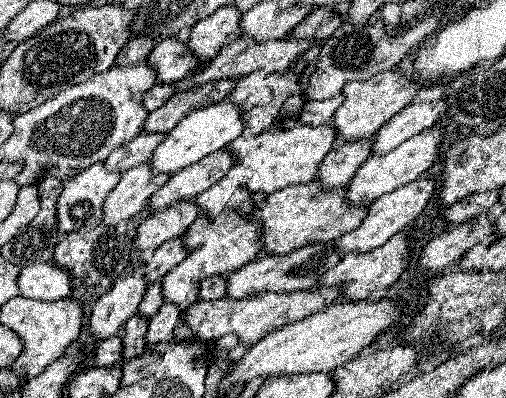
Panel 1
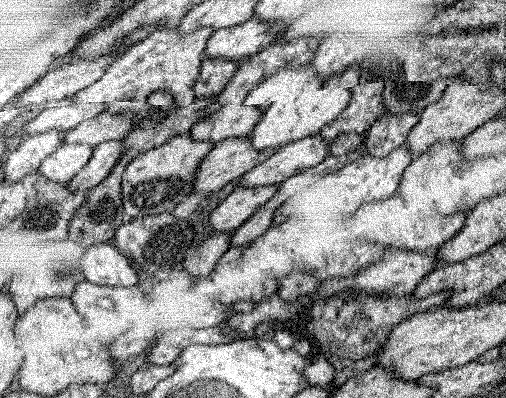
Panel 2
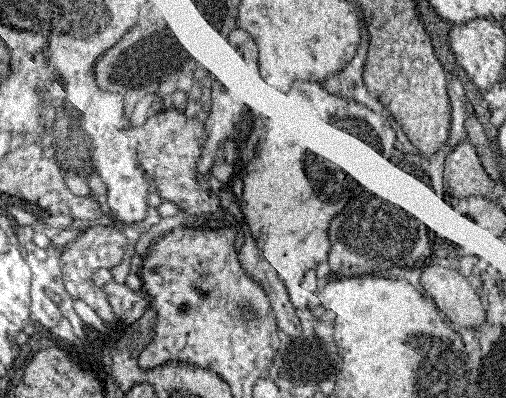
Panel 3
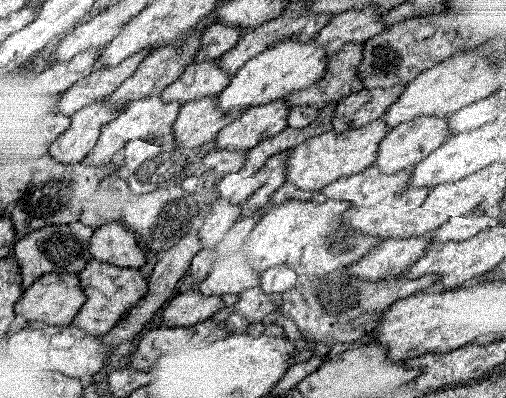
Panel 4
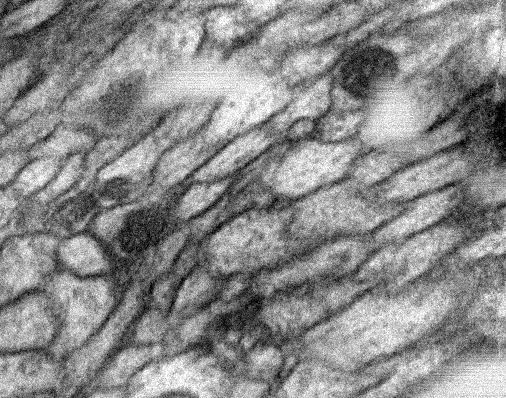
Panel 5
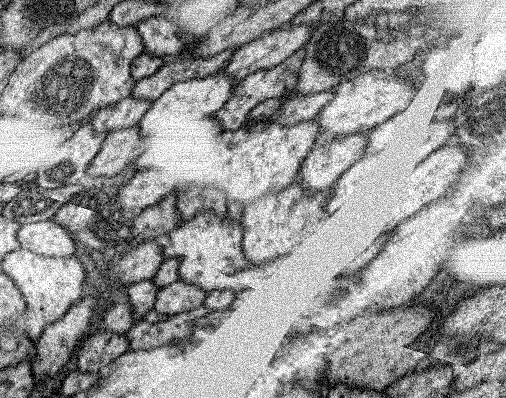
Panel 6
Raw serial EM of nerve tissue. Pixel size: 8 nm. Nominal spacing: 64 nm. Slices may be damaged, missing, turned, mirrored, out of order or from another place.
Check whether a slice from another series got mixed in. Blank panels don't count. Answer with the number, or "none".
3

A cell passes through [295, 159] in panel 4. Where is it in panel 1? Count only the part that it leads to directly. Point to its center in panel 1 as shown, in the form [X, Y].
[289, 153]

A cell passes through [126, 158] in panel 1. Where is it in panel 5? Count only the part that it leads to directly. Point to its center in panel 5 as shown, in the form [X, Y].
[194, 116]

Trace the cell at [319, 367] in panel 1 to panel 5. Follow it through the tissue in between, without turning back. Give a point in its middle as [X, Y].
[379, 325]

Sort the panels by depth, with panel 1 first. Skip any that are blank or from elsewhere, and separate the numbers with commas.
1, 6, 5, 2, 4

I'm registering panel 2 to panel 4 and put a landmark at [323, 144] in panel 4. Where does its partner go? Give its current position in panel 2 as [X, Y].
[362, 169]

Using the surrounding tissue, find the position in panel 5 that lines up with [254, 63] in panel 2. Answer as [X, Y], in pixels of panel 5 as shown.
[245, 48]

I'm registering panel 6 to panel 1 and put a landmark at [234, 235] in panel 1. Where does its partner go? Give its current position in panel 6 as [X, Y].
[210, 248]

